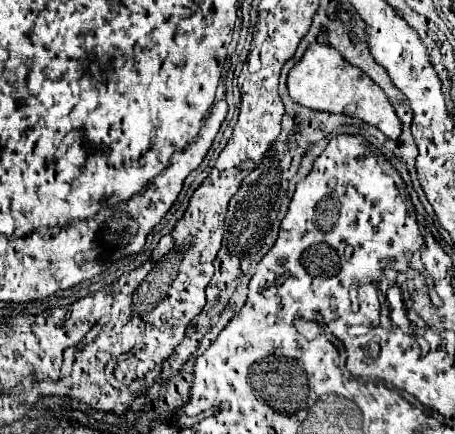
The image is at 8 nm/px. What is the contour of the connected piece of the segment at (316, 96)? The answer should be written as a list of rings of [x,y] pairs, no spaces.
[[[312,43],[306,49],[304,57],[288,73],[288,91],[290,97],[304,107],[356,117],[372,127],[378,127],[388,139],[398,139],[402,131],[400,119],[396,117],[386,93],[366,73],[342,59],[342,55],[330,45]]]

